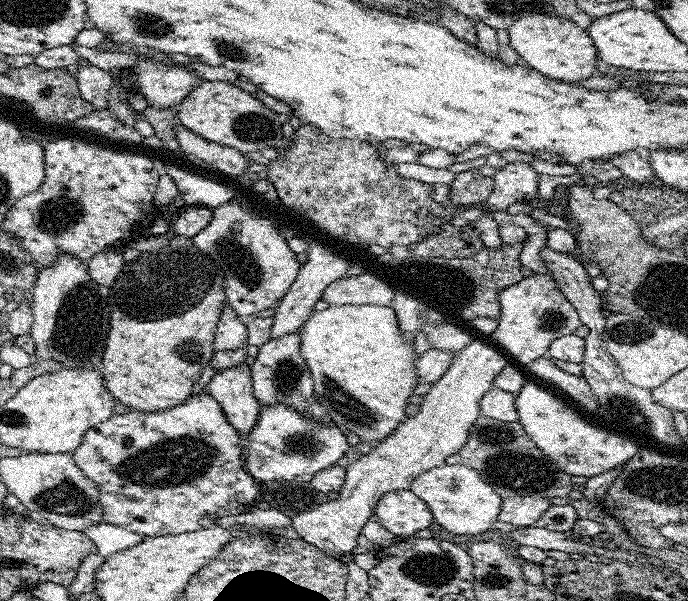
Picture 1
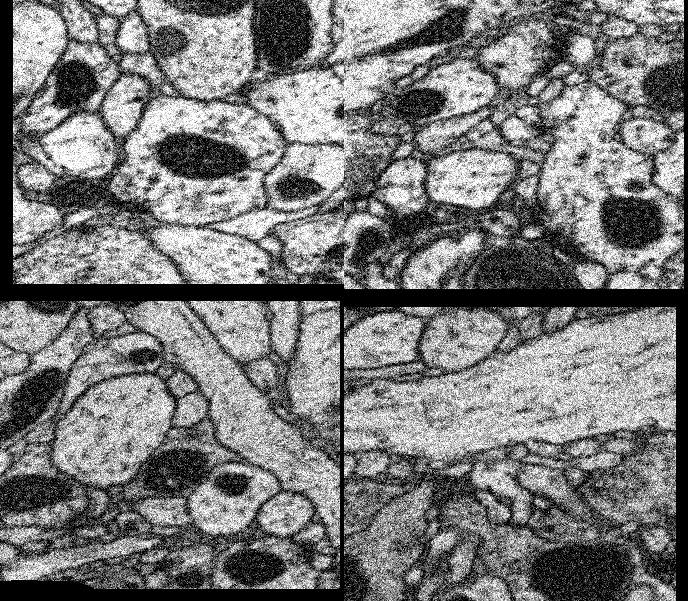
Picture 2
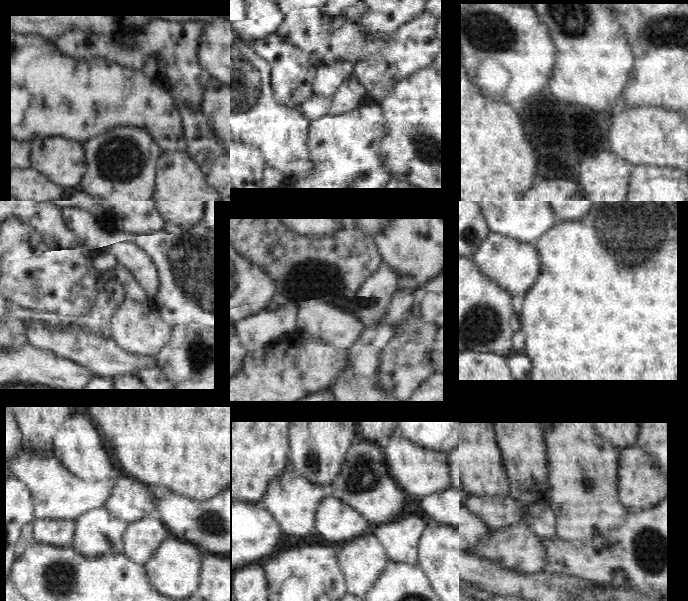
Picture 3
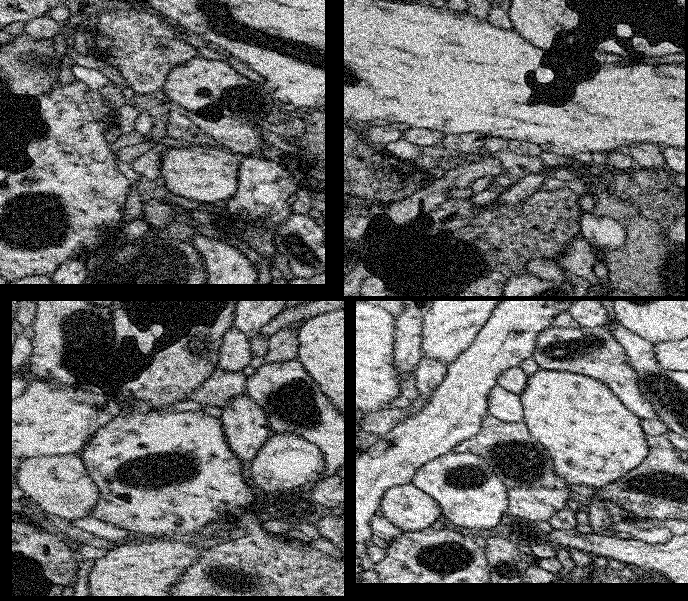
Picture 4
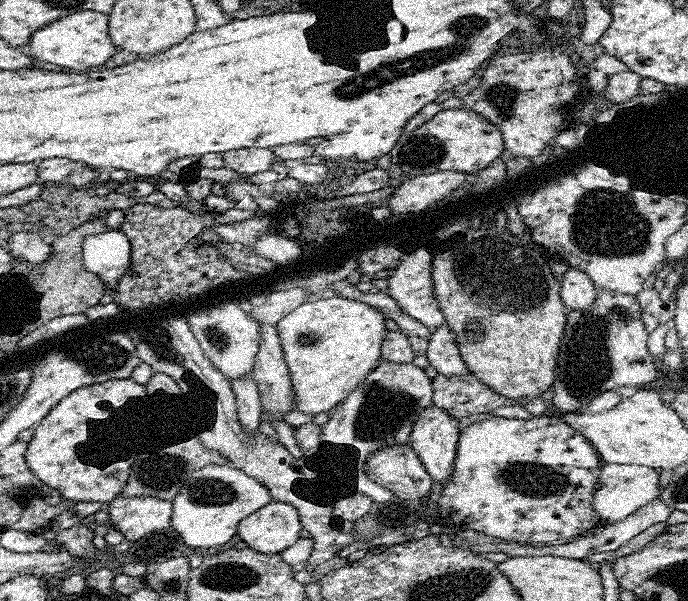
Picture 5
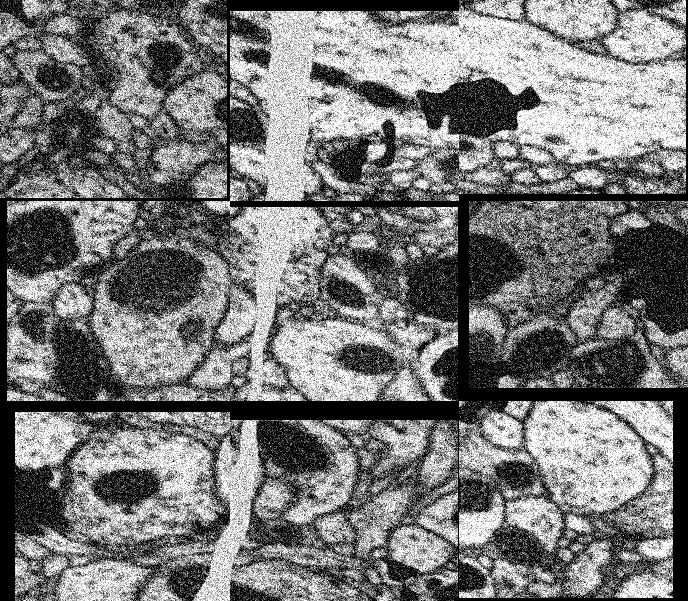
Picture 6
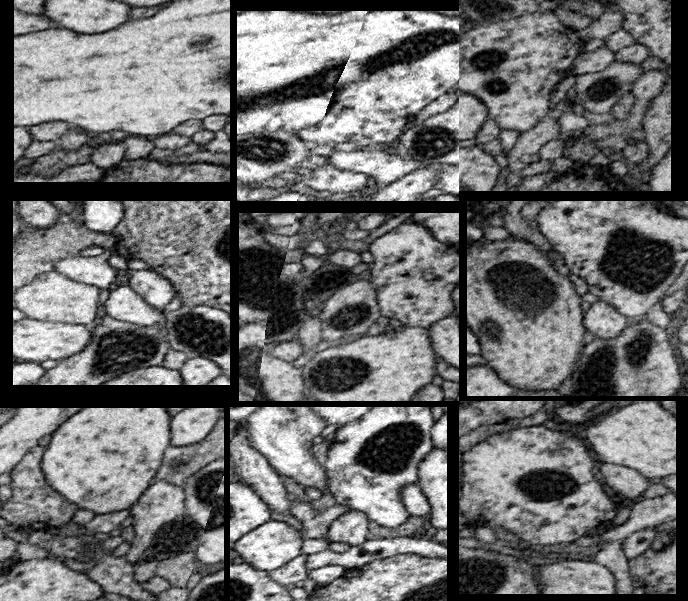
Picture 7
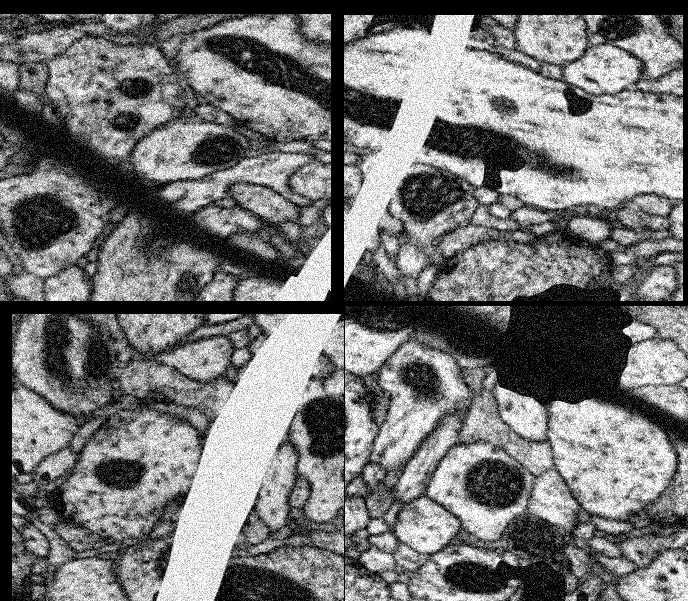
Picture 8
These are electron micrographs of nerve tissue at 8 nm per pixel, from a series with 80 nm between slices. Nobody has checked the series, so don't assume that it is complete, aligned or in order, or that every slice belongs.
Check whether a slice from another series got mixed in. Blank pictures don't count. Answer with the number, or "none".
3

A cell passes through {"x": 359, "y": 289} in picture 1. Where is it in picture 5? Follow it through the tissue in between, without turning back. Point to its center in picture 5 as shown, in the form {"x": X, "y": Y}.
{"x": 277, "y": 304}

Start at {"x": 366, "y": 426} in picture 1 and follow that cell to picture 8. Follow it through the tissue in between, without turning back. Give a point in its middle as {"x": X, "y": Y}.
{"x": 362, "y": 325}

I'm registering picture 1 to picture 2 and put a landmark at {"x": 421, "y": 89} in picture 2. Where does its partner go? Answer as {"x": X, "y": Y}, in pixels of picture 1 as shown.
{"x": 255, "y": 113}

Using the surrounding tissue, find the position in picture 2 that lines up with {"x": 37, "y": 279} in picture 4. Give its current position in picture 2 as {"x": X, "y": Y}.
{"x": 625, "y": 284}

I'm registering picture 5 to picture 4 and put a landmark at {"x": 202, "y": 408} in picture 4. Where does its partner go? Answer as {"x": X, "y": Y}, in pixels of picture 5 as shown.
{"x": 477, "y": 410}

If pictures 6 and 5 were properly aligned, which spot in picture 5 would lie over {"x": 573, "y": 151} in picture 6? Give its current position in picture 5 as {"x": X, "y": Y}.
{"x": 153, "y": 163}

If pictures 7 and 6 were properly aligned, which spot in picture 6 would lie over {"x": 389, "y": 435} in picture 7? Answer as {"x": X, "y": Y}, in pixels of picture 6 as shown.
{"x": 287, "y": 438}

